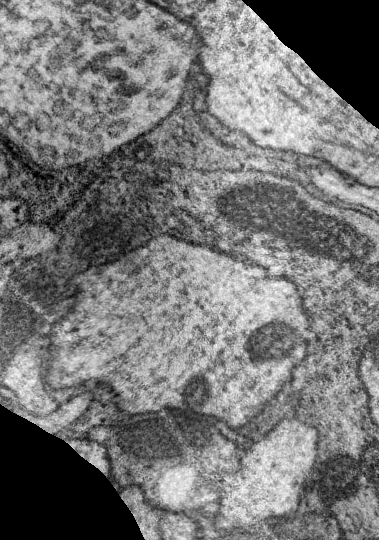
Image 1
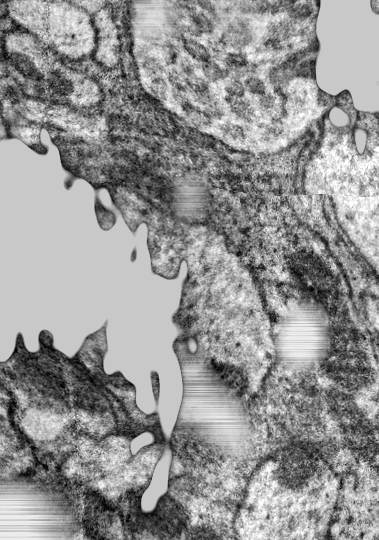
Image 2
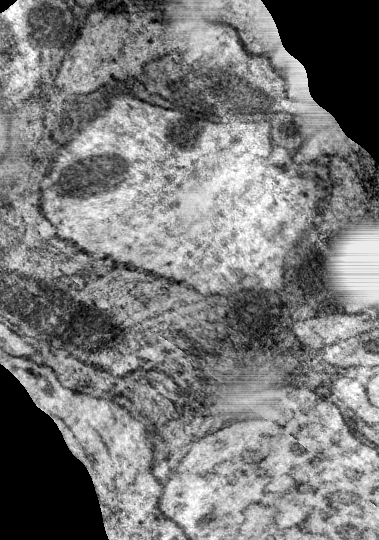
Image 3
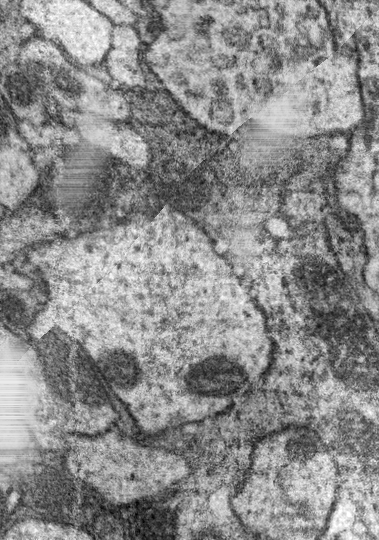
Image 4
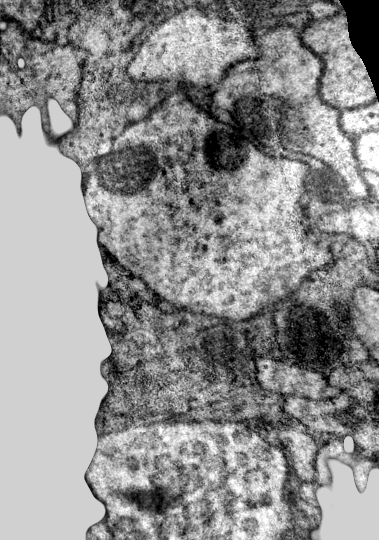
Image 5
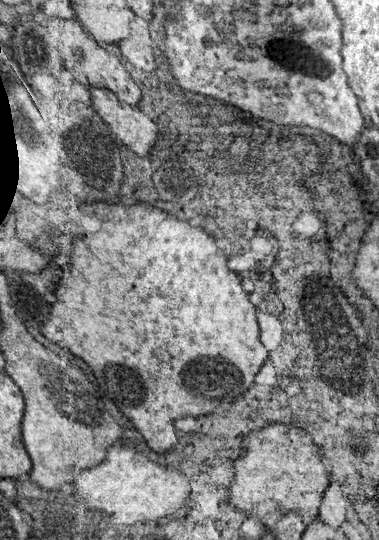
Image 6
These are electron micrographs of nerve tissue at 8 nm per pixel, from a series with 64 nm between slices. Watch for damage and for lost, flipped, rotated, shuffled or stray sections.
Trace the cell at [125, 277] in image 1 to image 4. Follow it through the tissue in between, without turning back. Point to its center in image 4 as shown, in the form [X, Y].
[149, 300]

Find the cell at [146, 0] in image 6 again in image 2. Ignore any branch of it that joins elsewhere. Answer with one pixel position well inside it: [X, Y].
[93, 3]

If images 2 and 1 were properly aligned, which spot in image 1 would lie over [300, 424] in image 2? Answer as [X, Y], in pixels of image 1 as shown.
[364, 314]

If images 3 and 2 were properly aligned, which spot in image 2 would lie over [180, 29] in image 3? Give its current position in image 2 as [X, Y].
[58, 450]

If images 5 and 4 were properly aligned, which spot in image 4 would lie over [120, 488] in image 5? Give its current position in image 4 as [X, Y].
[333, 83]

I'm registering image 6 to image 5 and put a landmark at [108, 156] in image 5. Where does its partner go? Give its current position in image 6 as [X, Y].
[225, 397]

